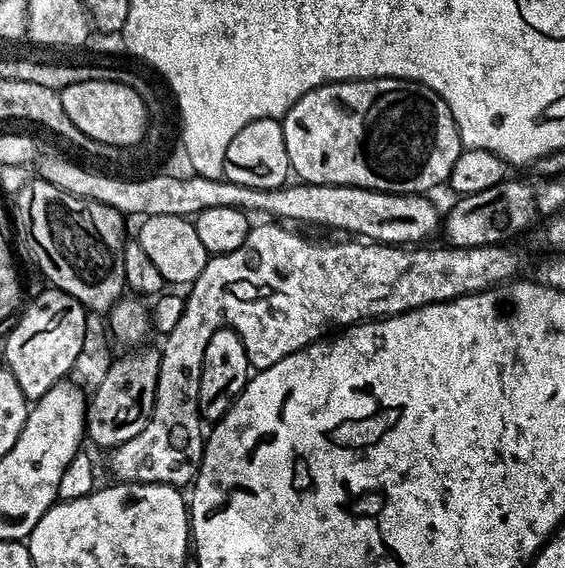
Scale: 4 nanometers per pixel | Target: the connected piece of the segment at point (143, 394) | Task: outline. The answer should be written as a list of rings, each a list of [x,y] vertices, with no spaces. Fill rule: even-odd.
[[[135,350],[124,358],[116,357],[111,367],[105,372],[105,380],[90,391],[87,403],[87,433],[99,446],[114,448],[133,440],[137,432],[145,428],[149,416],[155,407],[157,376],[159,375],[160,351]]]

